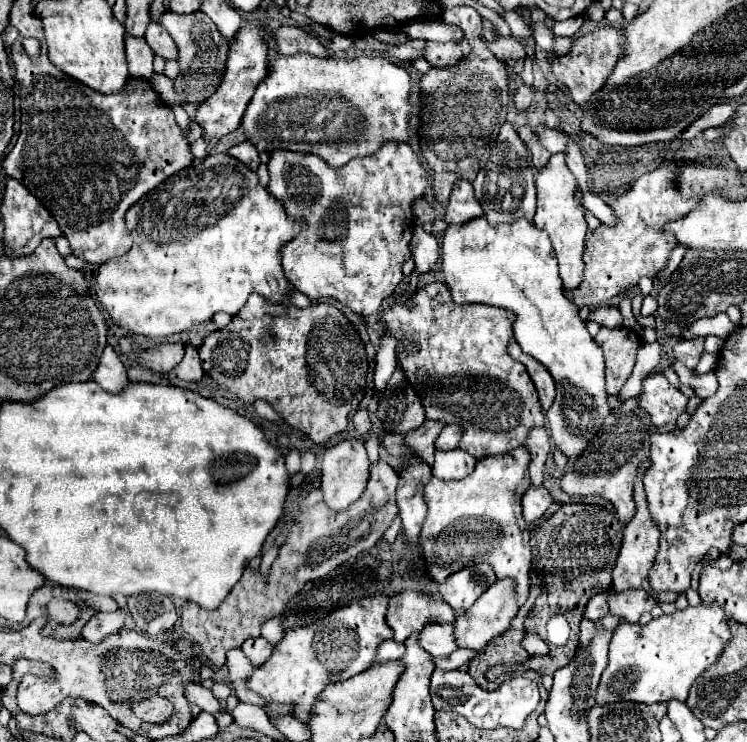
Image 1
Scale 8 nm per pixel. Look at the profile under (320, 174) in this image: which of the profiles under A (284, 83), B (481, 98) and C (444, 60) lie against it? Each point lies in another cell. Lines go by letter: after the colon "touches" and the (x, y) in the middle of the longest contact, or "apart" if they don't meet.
A: touches (325, 161)
B: touches (427, 168)
C: apart

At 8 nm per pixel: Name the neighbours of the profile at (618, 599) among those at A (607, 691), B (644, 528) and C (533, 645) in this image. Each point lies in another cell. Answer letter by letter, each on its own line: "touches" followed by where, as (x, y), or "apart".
A: touches (629, 621)
B: touches (629, 589)
C: apart

